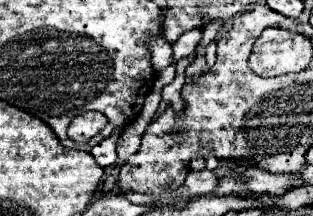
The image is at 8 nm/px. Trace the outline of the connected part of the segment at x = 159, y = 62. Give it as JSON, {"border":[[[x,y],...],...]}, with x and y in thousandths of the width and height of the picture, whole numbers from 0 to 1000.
{"border":[[[492,167],[486,204],[479,204],[479,250],[486,250],[486,306],[498,315],[498,333],[518,333],[530,306],[550,296],[543,204],[511,167]]]}

